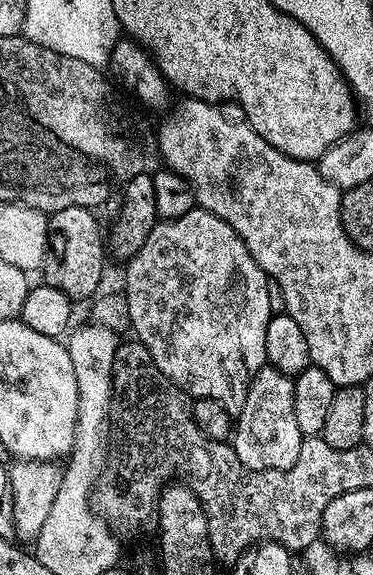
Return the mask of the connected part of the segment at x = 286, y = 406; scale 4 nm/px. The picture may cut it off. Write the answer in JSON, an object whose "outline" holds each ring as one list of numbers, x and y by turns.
{"outline":[[269,364,254,374,250,381,244,408,232,431,232,445,243,468,248,470,287,470,300,456,303,434,296,424,294,378]]}

